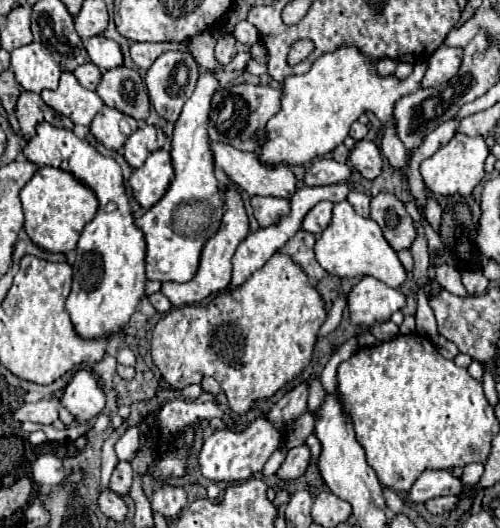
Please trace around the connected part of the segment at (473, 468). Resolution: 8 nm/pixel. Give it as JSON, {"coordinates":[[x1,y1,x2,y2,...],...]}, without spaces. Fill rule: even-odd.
{"coordinates":[[467,464,467,466,463,468,461,480,463,480,467,486,473,486,473,484,479,482,481,474,483,474,483,466,481,466,481,464]]}

